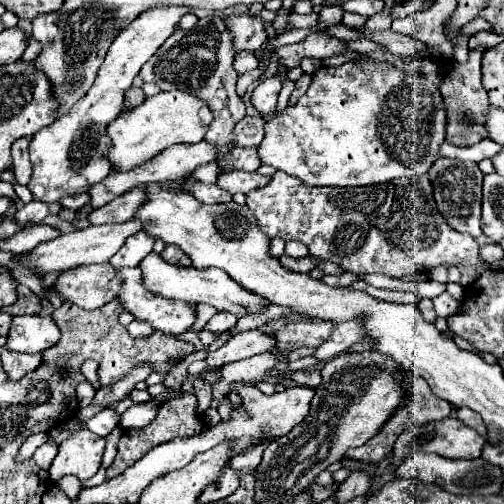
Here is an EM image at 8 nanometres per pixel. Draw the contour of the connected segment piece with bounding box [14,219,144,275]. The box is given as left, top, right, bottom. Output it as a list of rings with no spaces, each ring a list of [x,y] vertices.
[[[130,219],[126,223],[112,223],[112,225],[92,225],[82,231],[64,233],[64,235],[56,237],[54,241],[40,243],[40,247],[30,251],[28,255],[14,255],[14,259],[18,263],[22,263],[24,267],[32,269],[36,275],[46,275],[50,271],[66,271],[66,269],[74,269],[80,265],[108,263],[110,257],[124,245],[124,241],[142,229],[144,227],[142,227],[140,219]]]

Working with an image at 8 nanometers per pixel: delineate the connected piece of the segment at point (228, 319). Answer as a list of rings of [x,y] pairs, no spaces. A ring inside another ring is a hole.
[[[226,312],[214,315],[205,325],[204,329],[214,333],[223,333],[230,330],[238,320],[238,317]]]

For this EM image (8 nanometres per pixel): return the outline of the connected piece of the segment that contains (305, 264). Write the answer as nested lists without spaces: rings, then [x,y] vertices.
[[[286,254],[280,256],[279,261],[283,267],[298,273],[308,273],[316,268],[316,260],[312,256],[305,258],[287,258]]]

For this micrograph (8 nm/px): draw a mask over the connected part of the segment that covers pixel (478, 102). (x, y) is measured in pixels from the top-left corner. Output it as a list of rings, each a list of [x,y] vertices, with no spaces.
[[[476,47],[468,51],[466,63],[458,63],[452,59],[450,61],[452,67],[440,83],[440,93],[444,99],[444,111],[446,111],[446,141],[456,147],[470,147],[488,137],[488,129],[486,129],[488,97],[480,81],[482,53],[484,53],[484,47]]]

